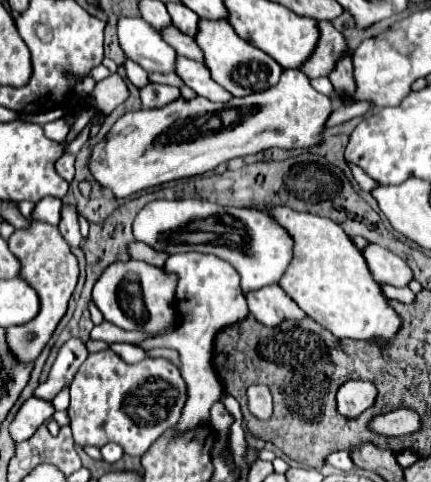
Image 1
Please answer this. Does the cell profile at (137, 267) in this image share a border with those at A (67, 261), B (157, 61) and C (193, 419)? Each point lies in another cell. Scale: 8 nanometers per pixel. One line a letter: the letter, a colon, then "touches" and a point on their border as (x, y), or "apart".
A: apart
B: apart
C: touches (176, 277)

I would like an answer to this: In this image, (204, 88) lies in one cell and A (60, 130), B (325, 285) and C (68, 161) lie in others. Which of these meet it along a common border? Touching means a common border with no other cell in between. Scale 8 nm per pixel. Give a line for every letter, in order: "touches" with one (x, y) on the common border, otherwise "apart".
A: apart
B: apart
C: apart

